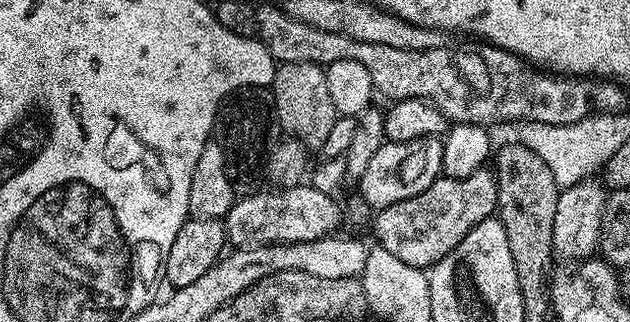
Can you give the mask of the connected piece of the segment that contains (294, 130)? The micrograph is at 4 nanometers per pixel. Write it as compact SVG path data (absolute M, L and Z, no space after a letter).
M286 61L277 68L270 86L281 130L289 138L301 141L309 151L323 150L338 116L330 91L326 88L324 70L323 65Z

